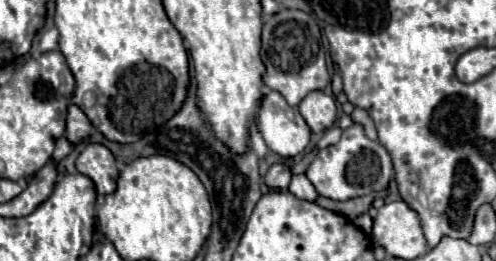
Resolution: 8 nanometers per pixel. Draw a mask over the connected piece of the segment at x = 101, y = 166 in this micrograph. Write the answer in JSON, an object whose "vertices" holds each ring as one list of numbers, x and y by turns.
{"vertices":[[87,144,77,158,77,170,93,180,97,194,111,194,115,190,115,158,103,144]]}

